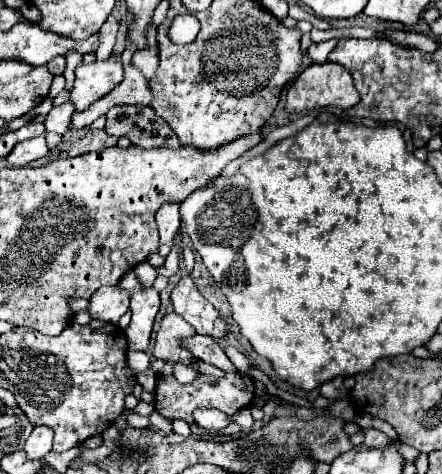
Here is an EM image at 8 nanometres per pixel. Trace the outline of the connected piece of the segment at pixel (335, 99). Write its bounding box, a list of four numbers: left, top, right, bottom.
[286,62,360,112]

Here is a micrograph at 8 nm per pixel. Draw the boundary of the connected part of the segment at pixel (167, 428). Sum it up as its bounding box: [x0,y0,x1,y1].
[149,411,173,433]

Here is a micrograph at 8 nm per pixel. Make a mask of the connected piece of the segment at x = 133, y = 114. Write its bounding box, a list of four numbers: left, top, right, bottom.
[104,106,180,148]

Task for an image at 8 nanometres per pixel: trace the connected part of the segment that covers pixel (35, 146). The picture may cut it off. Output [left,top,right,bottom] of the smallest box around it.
[6,136,50,168]

